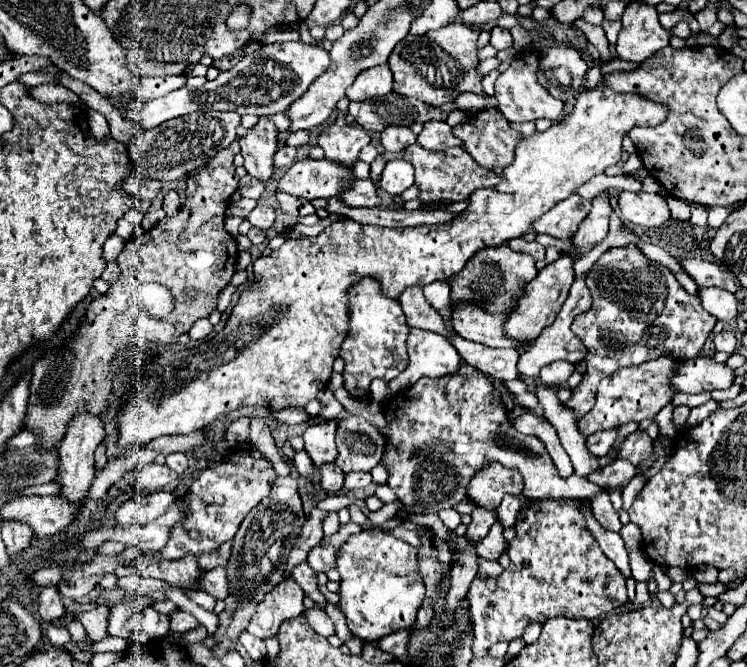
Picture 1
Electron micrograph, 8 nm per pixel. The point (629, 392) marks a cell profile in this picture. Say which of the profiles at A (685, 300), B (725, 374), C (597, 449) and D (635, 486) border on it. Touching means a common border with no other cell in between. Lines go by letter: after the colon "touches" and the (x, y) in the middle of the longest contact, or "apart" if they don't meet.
A: touches (620, 369)
B: touches (673, 375)
C: touches (602, 431)
D: apart

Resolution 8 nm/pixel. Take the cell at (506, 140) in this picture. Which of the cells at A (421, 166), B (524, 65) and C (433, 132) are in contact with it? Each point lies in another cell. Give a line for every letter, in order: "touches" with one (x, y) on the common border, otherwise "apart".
A: touches (473, 159)
B: touches (502, 115)
C: touches (456, 136)

